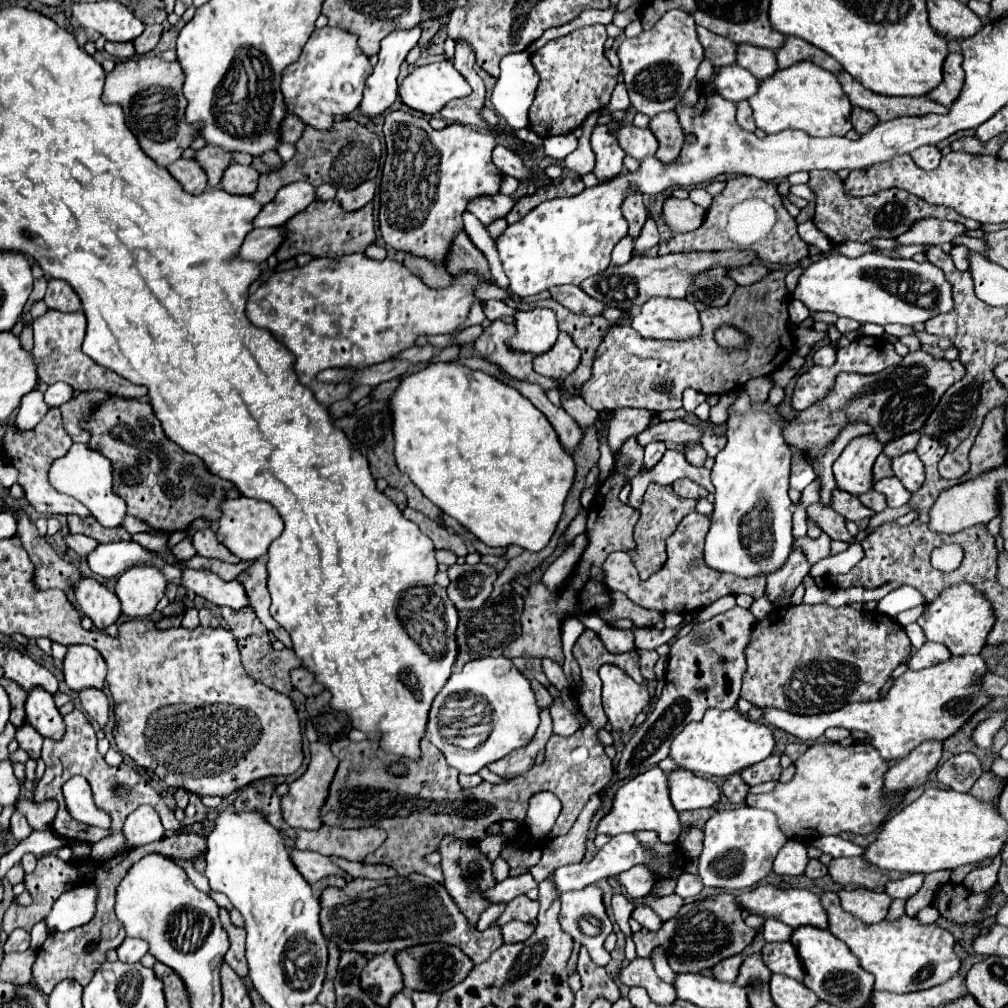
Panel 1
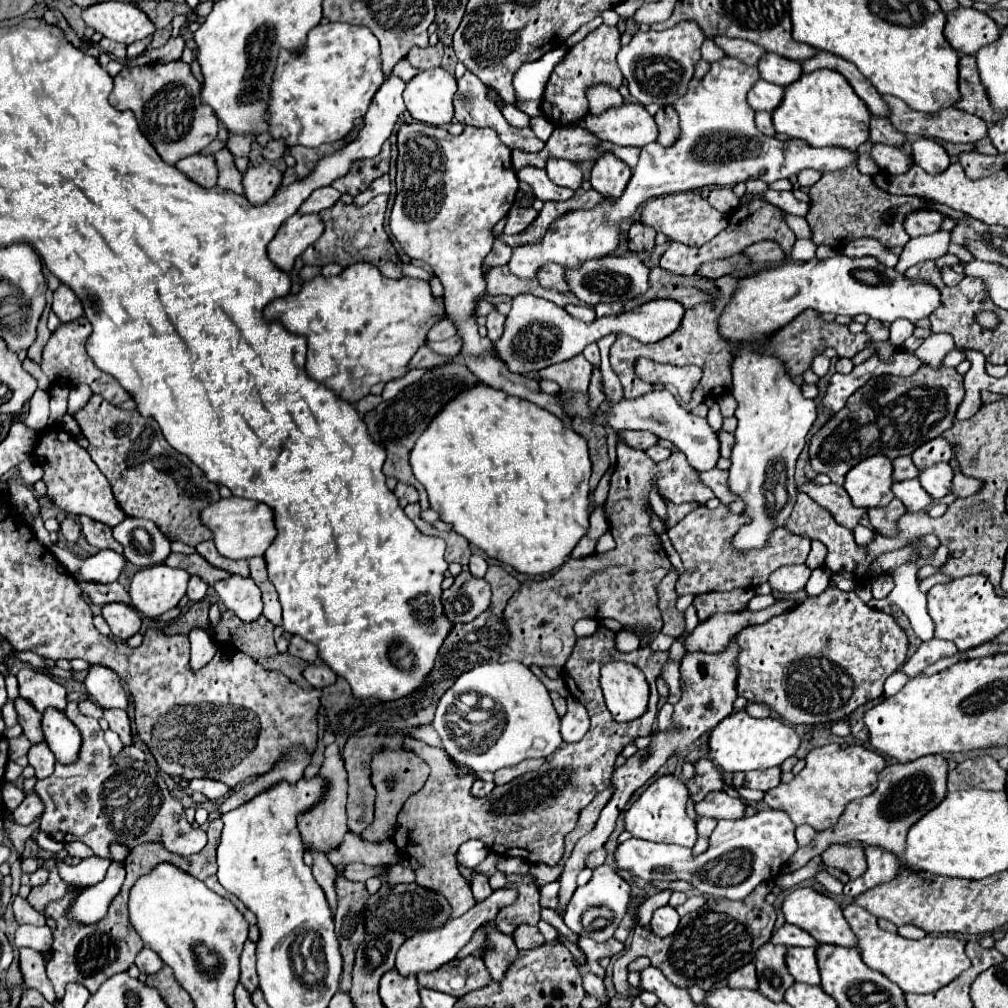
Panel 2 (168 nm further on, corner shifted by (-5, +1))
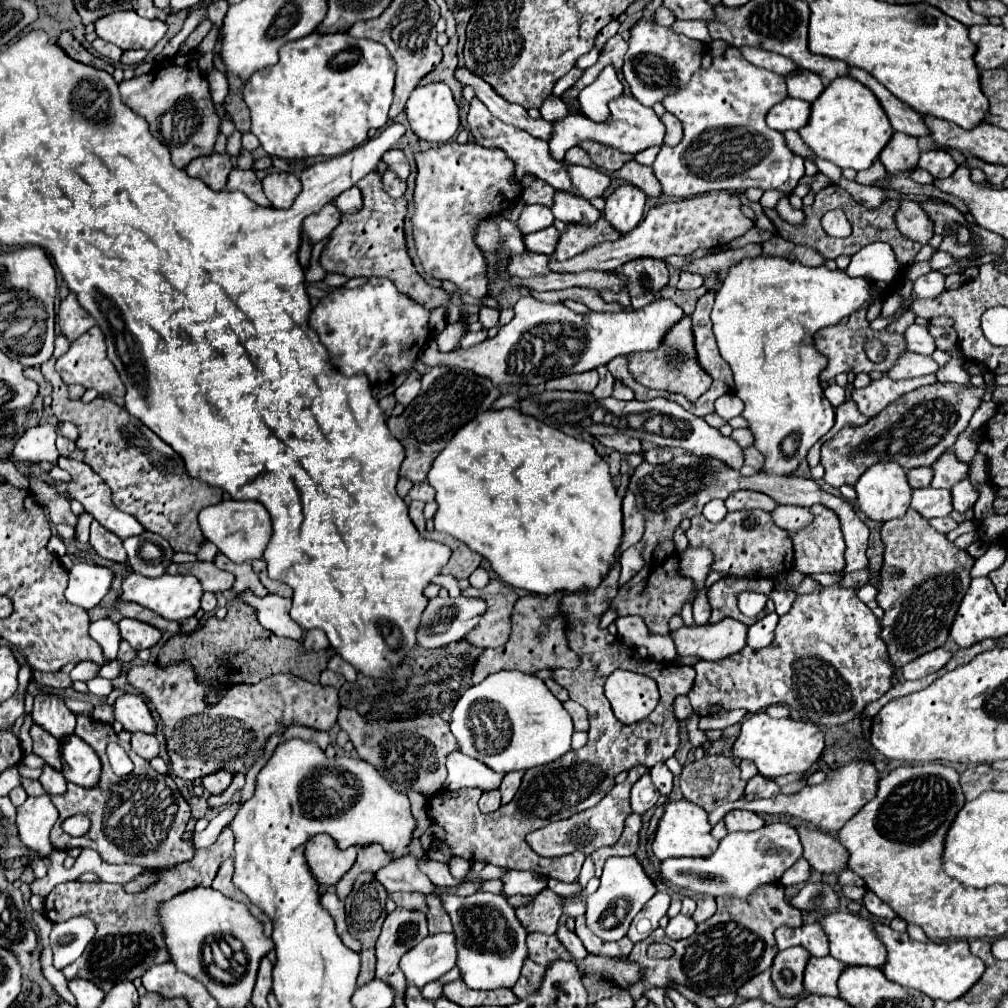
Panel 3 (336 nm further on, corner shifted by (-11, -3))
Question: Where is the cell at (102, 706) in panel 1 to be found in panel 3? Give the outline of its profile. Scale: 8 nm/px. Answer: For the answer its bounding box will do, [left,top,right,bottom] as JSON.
[131,732,159,760]

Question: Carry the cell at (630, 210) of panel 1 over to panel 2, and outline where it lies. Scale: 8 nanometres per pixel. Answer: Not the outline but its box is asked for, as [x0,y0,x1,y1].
[629,220,655,252]

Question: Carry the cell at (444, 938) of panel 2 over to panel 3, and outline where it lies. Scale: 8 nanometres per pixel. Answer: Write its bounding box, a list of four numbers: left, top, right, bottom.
[401,934,457,988]

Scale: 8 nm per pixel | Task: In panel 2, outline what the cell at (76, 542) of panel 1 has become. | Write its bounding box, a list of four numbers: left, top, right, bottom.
[61,518,81,542]

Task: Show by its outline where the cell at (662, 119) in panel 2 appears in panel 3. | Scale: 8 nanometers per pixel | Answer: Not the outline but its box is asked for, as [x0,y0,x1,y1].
[661,112,683,146]

